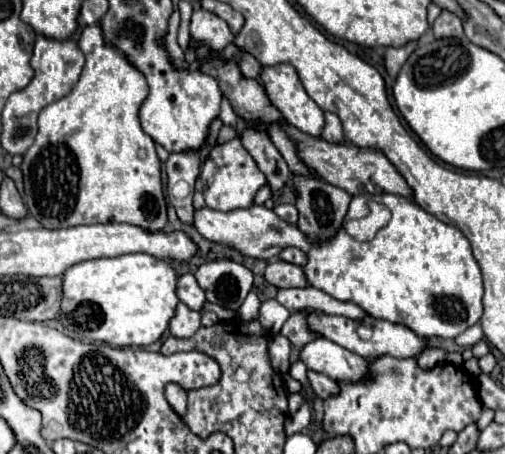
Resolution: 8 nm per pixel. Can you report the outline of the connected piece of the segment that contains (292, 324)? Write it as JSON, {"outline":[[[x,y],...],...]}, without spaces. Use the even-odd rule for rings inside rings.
{"outline":[[[307,310],[293,312],[293,314],[289,316],[289,320],[283,324],[281,334],[287,336],[289,342],[291,342],[297,350],[301,350],[307,342],[311,342],[311,340],[315,340],[315,338],[321,336],[321,334],[309,330],[309,326],[307,326]]]}

